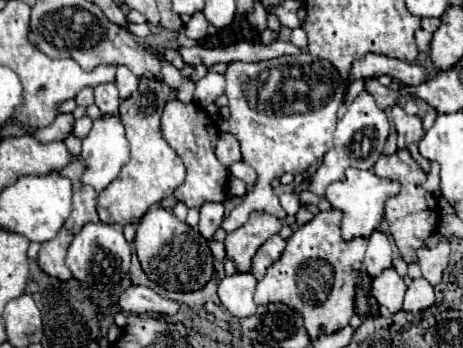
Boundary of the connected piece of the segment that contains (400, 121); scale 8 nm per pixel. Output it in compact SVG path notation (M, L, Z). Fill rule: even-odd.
M395 105L393 107L393 123L395 123L395 129L397 129L397 147L405 147L405 149L409 149L411 151L411 155L413 155L413 159L421 165L421 169L425 171L425 173L429 173L429 161L427 159L423 159L421 155L419 155L419 151L417 151L417 145L419 145L419 141L423 139L423 123L421 123L421 119L417 117L417 115L407 115L399 105Z

